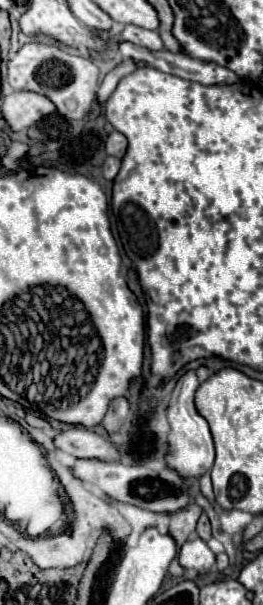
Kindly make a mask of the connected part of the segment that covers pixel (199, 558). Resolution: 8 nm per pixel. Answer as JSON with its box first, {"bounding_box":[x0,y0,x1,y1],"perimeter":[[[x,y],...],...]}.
{"bounding_box":[178,538,216,576],"perimeter":[[[196,538],[192,542],[186,542],[180,548],[178,560],[180,560],[180,564],[182,564],[184,570],[194,570],[200,576],[204,576],[212,568],[212,564],[216,562],[216,556],[212,554],[212,550],[206,546],[204,540]]]}

